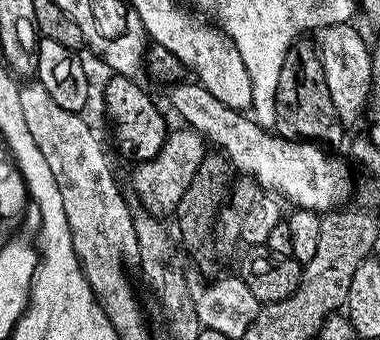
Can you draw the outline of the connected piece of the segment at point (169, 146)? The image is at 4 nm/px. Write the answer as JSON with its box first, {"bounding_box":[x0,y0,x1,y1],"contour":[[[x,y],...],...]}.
{"bounding_box":[133,126,207,218],"contour":[[[180,126],[168,133],[165,145],[154,160],[143,160],[136,165],[133,172],[133,192],[141,199],[146,213],[158,218],[169,218],[176,213],[179,198],[187,194],[187,186],[191,186],[191,178],[195,178],[195,170],[199,170],[199,162],[207,154],[207,144],[200,133],[188,126]]]}

